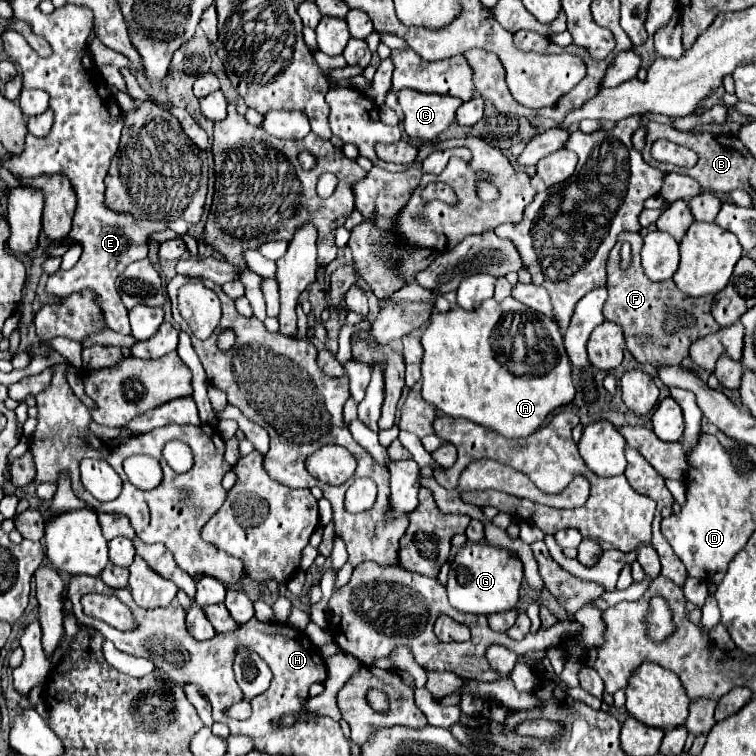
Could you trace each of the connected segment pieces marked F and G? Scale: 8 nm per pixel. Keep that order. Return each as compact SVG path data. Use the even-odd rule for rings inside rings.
M628 232L628 242L632 244L632 264L628 268L620 266L620 242L610 250L608 258L608 300L604 304L604 318L614 320L624 328L626 348L640 364L652 364L656 368L660 366L678 366L686 356L692 342L698 338L704 338L712 332L718 332L722 326L714 320L710 314L712 296L692 297L682 294L674 281L668 279L662 282L652 282L646 278L642 264L640 264L640 248L642 248L642 236L640 232ZM668 308L680 308L688 316L694 316L694 326L678 328L674 332L664 330L664 322L668 318Z
M472 544L472 546L462 546L456 552L450 566L446 590L450 604L454 608L462 612L488 616L488 614L508 612L518 604L522 578L524 578L522 562L514 552L490 544Z

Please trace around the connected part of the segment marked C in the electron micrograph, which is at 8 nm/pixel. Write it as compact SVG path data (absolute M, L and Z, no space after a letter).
M400 90L398 102L404 110L404 130L414 140L432 142L454 120L462 102L454 96L422 94L416 90Z

